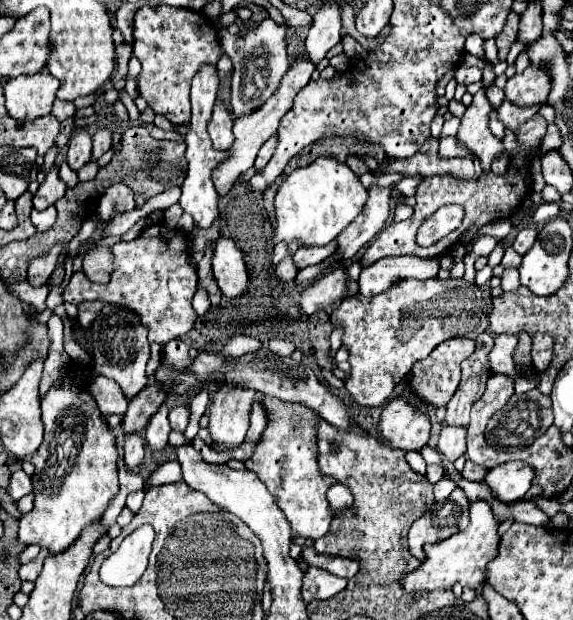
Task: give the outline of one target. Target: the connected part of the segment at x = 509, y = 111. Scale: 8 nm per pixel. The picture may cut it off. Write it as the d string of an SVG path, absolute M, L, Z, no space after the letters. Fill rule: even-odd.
M509 99L503 101L503 105L497 109L499 113L499 119L511 127L511 129L517 129L521 123L525 123L529 117L533 117L537 111L541 109L541 105L533 105L533 107L519 107L515 103L511 103Z

